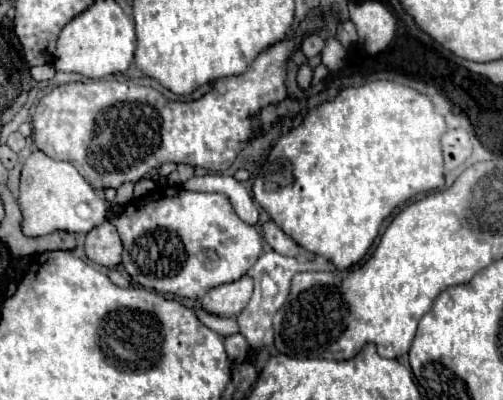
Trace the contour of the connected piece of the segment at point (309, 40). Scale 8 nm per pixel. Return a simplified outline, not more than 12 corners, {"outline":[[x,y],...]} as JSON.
{"outline":[[317,34],[305,36],[301,52],[307,58],[317,56],[325,40]]}

